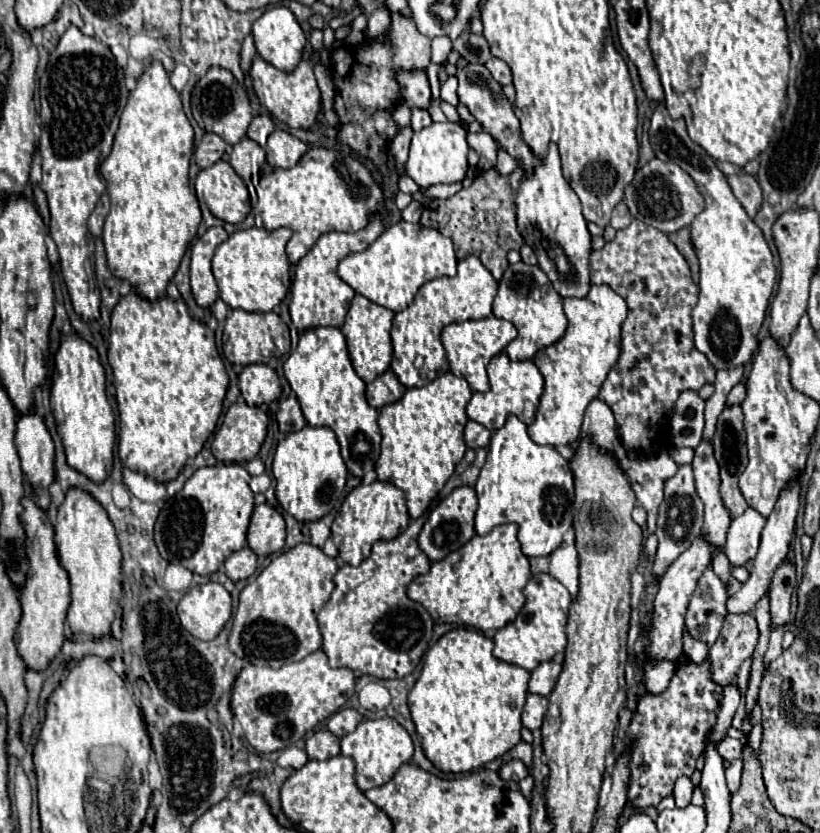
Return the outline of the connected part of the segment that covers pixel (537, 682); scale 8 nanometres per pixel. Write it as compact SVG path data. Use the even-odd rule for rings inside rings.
M545 661L545 663L541 663L535 671L531 671L529 693L547 697L547 695L553 691L559 673L561 673L561 665L559 665L559 661Z

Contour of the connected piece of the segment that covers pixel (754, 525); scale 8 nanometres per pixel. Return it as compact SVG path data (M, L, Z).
M751 507L731 521L725 543L725 555L729 557L733 567L743 567L757 555L763 525L765 519Z

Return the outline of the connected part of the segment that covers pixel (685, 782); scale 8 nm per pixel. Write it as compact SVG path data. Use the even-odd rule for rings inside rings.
M681 777L681 779L677 779L677 783L675 783L675 791L673 791L673 797L675 797L677 807L687 807L687 805L691 803L691 795L693 795L691 779L689 779L689 777Z

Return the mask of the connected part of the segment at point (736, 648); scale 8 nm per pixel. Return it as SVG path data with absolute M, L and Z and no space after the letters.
M727 615L719 639L711 645L711 671L719 685L727 685L737 675L739 667L747 657L753 655L755 643L759 641L759 629L755 627L753 615Z

